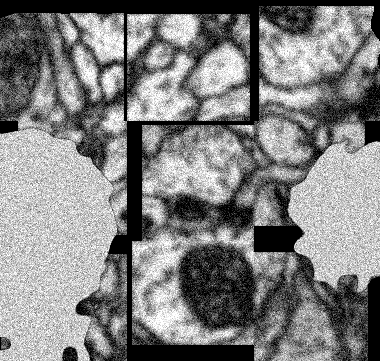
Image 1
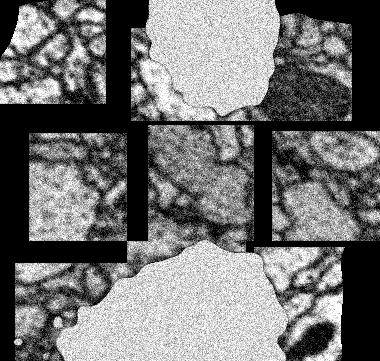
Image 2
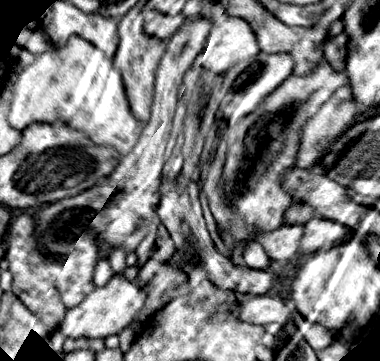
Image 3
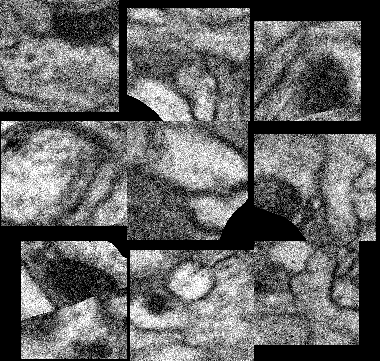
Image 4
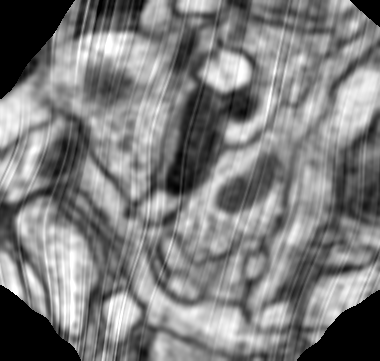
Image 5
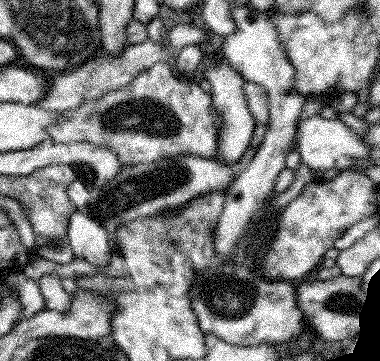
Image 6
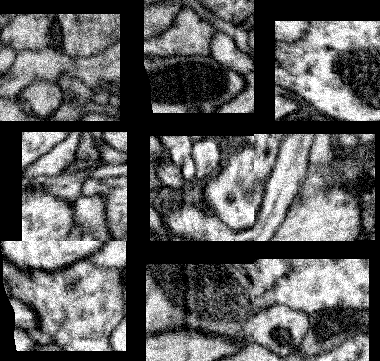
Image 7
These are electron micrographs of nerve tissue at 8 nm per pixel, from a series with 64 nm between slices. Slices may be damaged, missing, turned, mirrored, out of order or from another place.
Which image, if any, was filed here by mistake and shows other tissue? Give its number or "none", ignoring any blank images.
2

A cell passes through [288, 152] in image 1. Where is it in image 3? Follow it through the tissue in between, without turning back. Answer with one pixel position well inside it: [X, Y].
[110, 309]

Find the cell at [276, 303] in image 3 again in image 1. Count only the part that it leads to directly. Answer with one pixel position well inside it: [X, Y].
[158, 56]

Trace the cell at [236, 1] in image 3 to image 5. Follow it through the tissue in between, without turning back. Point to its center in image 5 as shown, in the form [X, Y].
[284, 57]

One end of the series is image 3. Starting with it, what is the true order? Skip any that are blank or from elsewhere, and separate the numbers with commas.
3, 6, 5, 4, 7, 1

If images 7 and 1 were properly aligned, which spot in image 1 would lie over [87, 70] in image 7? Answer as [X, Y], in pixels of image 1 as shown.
[289, 97]

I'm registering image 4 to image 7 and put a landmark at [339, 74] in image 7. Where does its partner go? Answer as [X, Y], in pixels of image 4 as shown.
[60, 323]

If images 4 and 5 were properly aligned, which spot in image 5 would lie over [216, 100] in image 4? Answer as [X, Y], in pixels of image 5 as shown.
[357, 244]

